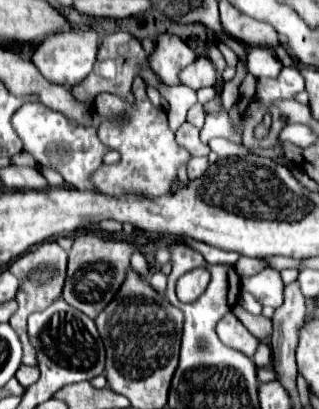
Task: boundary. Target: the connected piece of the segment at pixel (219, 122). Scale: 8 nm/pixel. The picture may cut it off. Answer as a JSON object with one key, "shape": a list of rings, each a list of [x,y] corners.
{"shape":[[[222,113],[218,117],[212,117],[212,115],[206,115],[206,123],[200,131],[200,139],[202,143],[208,145],[208,141],[212,137],[226,137],[234,143],[240,143],[242,141],[242,135],[236,135],[236,131],[232,129],[232,123],[230,123],[230,117],[228,113]]]}

